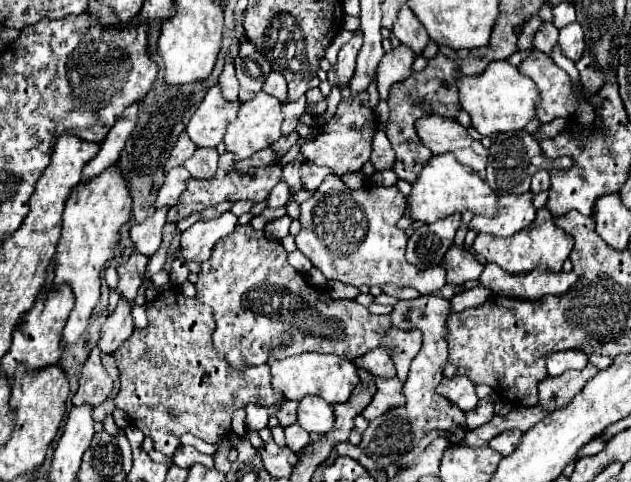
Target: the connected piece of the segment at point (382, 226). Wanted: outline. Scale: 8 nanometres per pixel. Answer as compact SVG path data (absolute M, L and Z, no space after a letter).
M337 175L321 183L317 193L301 203L301 231L295 237L297 249L317 267L327 279L337 279L345 285L385 285L413 287L421 295L429 295L445 285L445 269L419 269L405 259L405 231L397 229L397 221L405 215L407 197L393 187L369 185L349 189Z

